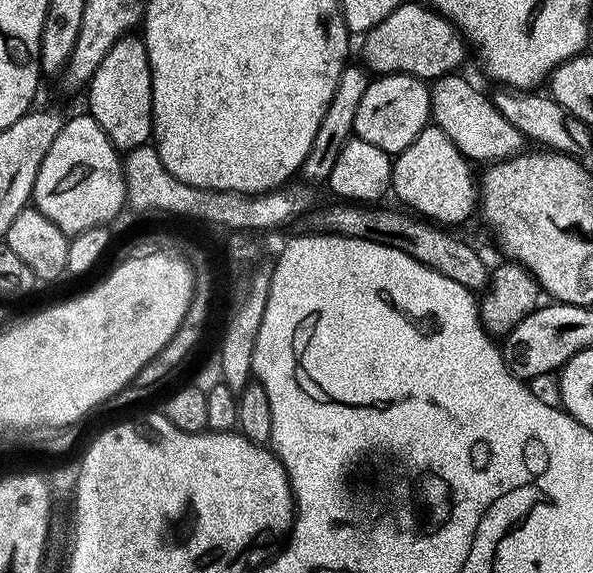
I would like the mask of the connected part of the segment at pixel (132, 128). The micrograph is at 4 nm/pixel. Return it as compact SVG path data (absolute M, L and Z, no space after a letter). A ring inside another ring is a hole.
M126 37L124 39L124 41L116 42L115 45L111 49L109 49L109 51L107 52L107 56L103 56L103 60L101 61L101 65L102 66L100 66L99 68L95 68L95 72L93 73L92 78L90 78L89 81L88 81L88 83L87 83L87 90L90 90L90 94L89 94L89 106L87 106L87 112L88 112L89 115L91 115L91 117L93 117L93 119L96 120L96 122L99 124L99 128L103 128L103 132L109 137L110 142L112 142L113 145L117 147L118 151L121 151L121 152L128 152L130 150L135 149L135 147L137 147L137 146L146 145L146 143L148 143L150 141L150 138L151 138L151 135L152 135L152 132L153 132L153 77L151 76L151 72L149 71L149 58L147 57L147 55L142 50L143 42L142 42L142 39L140 37L137 37L137 38L129 38L129 39L128 38L129 37ZM132 62L133 62L134 68L137 69L139 73L141 73L141 82L140 82L139 79L137 79L137 74L133 70L127 71L125 75L113 74L113 75L110 76L110 78L105 78L105 73L107 72L106 68L108 68L108 66L110 66L110 68L113 69L113 70L125 70L125 69L128 68L129 65L132 64Z

